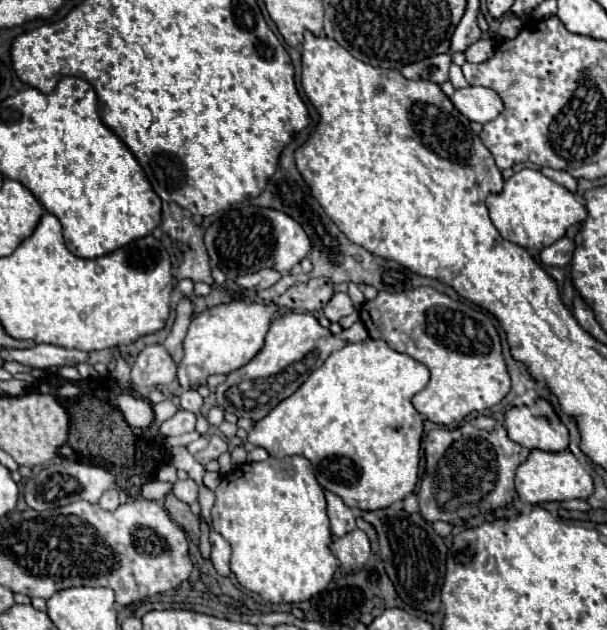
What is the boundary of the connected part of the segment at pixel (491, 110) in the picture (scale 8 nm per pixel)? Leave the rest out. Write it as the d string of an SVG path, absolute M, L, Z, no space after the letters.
M466 86L462 90L456 90L450 100L462 112L462 116L466 116L470 122L480 124L494 120L494 116L504 110L500 96L494 90L482 86Z

